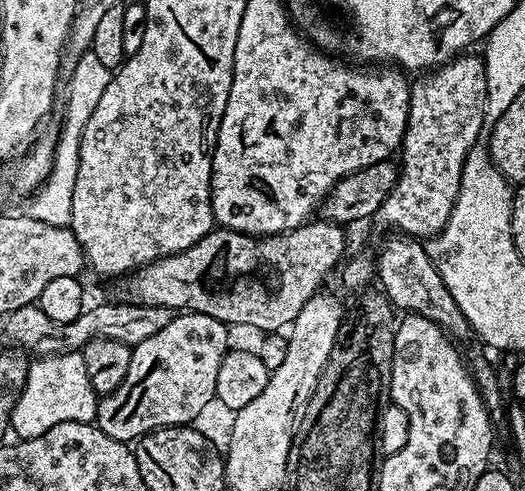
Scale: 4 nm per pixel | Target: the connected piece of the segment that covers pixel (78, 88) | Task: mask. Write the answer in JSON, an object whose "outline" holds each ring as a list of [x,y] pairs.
{"outline":[[[92,50],[86,51],[78,58],[72,71],[67,72],[68,104],[64,107],[64,124],[56,138],[56,152],[53,155],[53,169],[49,177],[41,184],[38,191],[31,196],[32,204],[26,209],[31,219],[42,221],[46,225],[68,227],[72,221],[72,202],[74,201],[74,181],[78,181],[78,153],[82,145],[82,129],[86,129],[86,121],[90,121],[90,113],[94,113],[106,85],[110,85],[113,68],[102,65]]]}

